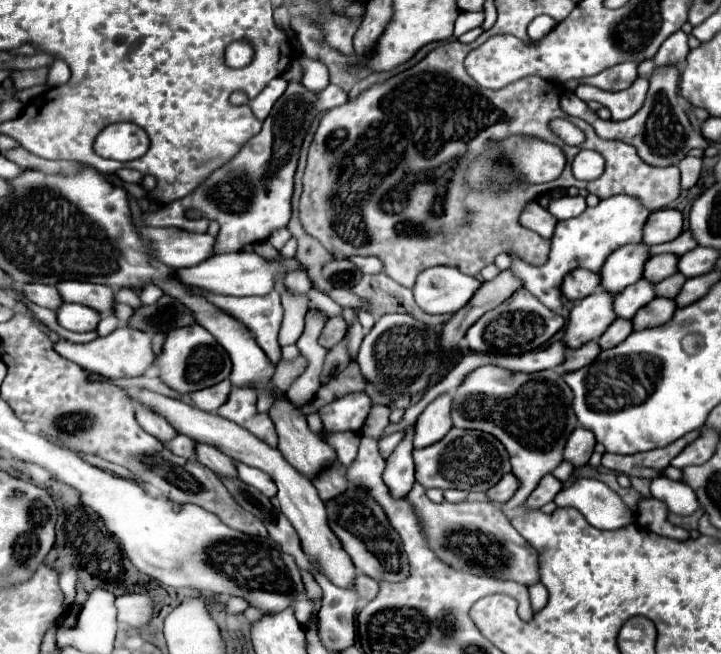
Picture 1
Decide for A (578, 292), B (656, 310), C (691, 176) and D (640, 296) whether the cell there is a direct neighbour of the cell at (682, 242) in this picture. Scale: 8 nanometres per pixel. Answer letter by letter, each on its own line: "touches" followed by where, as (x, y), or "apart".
A: apart
B: apart
C: apart
D: apart

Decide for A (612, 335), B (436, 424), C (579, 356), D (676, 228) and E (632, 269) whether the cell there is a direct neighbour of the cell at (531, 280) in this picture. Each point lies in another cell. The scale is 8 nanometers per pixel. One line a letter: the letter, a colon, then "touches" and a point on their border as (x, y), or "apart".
A: apart
B: apart
C: apart
D: touches (644, 226)
E: touches (617, 249)

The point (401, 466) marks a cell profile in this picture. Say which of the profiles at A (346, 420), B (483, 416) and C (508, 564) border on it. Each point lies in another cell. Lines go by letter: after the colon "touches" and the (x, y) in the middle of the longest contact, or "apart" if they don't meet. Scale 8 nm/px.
A: apart
B: apart
C: touches (411, 489)

